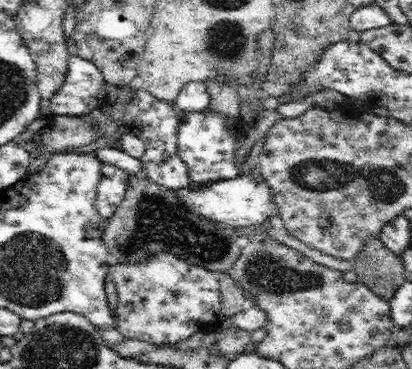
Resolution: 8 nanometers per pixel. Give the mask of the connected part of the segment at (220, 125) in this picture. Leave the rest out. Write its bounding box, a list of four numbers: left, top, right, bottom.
[177,109,243,188]

